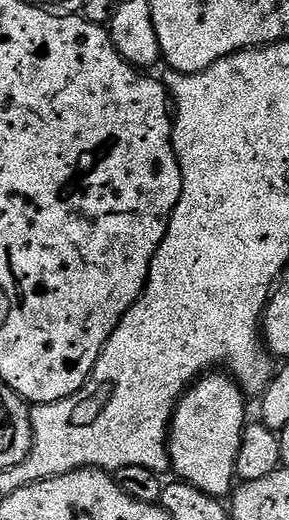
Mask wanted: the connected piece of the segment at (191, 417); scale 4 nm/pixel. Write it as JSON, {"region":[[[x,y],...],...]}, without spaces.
{"region":[[[222,371],[207,372],[187,389],[170,420],[170,468],[175,478],[210,497],[226,499],[231,496],[236,485],[236,455],[248,424],[245,400],[237,381]]]}

